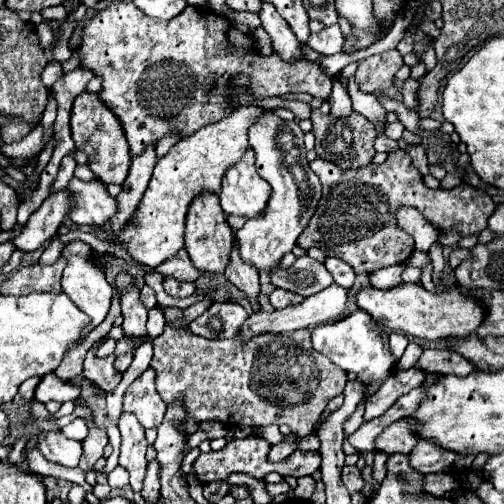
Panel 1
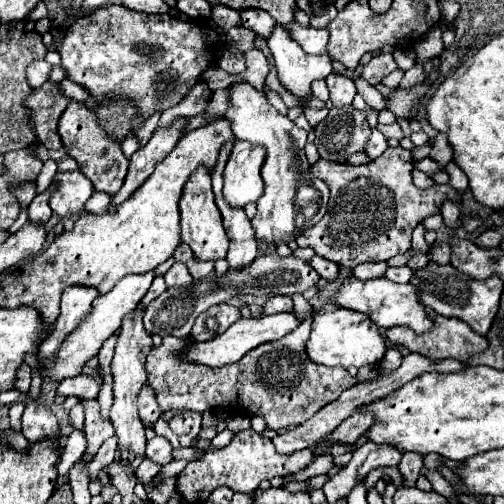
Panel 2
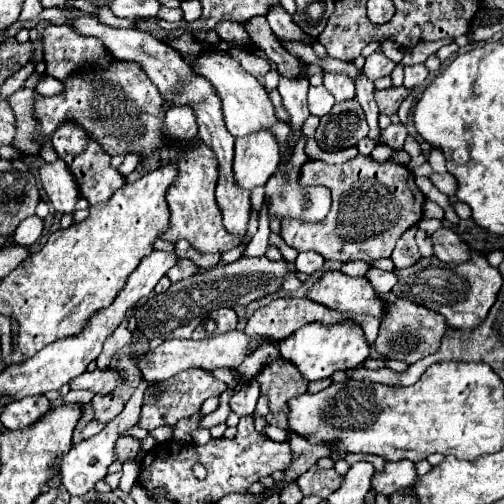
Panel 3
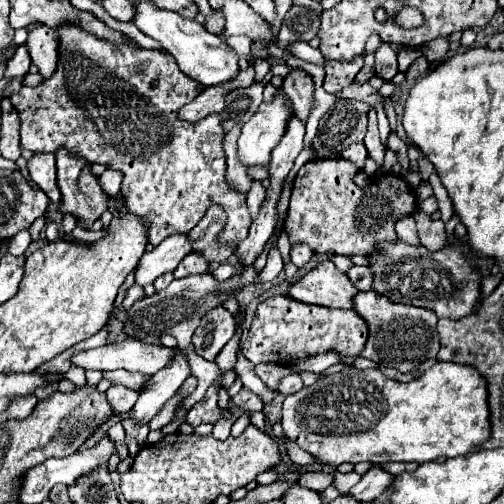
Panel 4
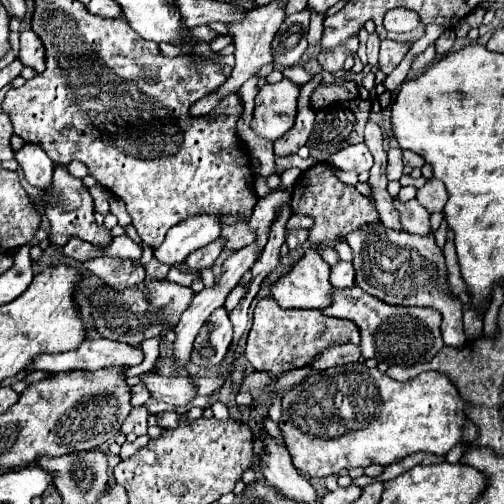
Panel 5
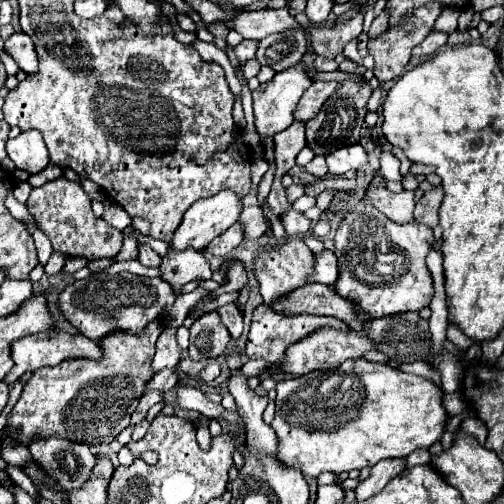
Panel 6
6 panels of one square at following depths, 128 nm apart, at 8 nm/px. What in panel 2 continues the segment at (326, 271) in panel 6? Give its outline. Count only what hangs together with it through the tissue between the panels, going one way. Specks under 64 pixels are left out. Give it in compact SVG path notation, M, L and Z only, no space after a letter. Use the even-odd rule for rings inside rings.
M410 266L388 268L388 270L386 270L386 278L388 278L388 280L392 280L392 282L398 282L398 284L402 284L402 282L410 282L410 278L414 276L414 272L416 272L416 270L412 270Z

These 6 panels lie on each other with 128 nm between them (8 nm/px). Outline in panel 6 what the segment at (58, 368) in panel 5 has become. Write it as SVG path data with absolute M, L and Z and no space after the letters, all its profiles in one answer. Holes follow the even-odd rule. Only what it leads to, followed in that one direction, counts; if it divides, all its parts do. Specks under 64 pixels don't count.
M40 332L40 334L32 334L32 336L24 336L20 340L16 340L12 344L12 360L14 360L14 368L6 374L4 382L6 384L12 384L14 380L18 380L22 374L26 372L36 372L38 368L44 368L44 366L56 366L64 360L76 360L76 358L86 358L86 360L100 360L102 354L102 348L98 342L94 340L88 340L86 336L82 334L68 334L68 332Z

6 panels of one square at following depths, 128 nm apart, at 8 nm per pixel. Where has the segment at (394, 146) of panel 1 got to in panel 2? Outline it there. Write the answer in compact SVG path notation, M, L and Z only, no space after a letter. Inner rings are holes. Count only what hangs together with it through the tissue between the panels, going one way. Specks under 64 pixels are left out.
M372 130L372 136L370 136L368 144L366 144L366 154L370 158L378 158L386 148L388 148L388 140L384 138L384 134L378 132L378 130Z

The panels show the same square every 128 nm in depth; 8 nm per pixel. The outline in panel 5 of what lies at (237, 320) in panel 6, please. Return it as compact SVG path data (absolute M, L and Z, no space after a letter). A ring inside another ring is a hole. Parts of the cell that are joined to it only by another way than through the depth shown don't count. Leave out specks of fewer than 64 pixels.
M238 284L238 286L228 294L228 300L226 300L226 304L224 304L224 308L226 308L228 312L232 312L234 306L244 298L244 294L248 292L248 286L250 286L250 284Z

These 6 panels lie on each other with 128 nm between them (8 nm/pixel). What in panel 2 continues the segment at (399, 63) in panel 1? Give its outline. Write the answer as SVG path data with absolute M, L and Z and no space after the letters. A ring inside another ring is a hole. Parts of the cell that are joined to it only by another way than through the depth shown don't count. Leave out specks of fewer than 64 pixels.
M378 54L378 56L374 56L374 58L362 68L362 76L364 76L364 80L366 80L368 84L376 86L376 84L382 82L384 76L388 76L388 74L390 74L392 70L396 70L396 68L398 68L398 66L396 66L392 54Z

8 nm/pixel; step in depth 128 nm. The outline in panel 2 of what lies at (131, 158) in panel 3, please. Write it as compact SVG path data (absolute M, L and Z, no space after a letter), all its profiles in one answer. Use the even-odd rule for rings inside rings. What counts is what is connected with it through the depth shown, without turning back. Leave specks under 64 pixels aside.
M157 112L156 114L154 114L154 116L152 116L152 118L149 118L146 121L146 124L144 124L144 126L142 126L142 128L139 128L135 132L135 136L139 140L139 148L142 148L142 146L145 146L147 144L148 140L152 137L152 134L154 133L154 131L157 127L157 123L160 119L161 113L162 112ZM226 144L218 156L218 164L216 164L216 170L212 174L212 188L216 194L218 210L224 218L226 234L230 238L230 250L228 250L226 260L228 260L230 268L246 268L258 256L258 248L256 248L256 240L252 234L250 220L246 218L242 208L230 208L222 200L222 170L224 170L228 156L230 156L230 150L232 150L232 144Z

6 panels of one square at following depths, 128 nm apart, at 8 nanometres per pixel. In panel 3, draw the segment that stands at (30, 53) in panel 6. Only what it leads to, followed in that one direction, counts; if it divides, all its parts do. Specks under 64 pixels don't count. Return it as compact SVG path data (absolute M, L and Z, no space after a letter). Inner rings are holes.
M70 24L54 26L44 30L44 62L46 72L52 78L68 80L76 68L88 68L88 64L108 64L114 60L108 48L94 36L80 36Z

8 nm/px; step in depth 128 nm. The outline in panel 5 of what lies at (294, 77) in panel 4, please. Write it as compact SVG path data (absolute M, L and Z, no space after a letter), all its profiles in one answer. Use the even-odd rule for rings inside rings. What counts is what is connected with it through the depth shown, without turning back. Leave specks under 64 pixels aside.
M322 74L315 75L310 82L300 86L300 100L298 100L298 114L296 114L296 122L292 126L292 130L288 130L280 140L274 142L274 152L276 154L294 154L298 152L300 146L306 144L312 128L314 128L314 120L316 120L316 112L312 112L312 106L308 104L308 96L312 96L312 88L316 88L322 80Z

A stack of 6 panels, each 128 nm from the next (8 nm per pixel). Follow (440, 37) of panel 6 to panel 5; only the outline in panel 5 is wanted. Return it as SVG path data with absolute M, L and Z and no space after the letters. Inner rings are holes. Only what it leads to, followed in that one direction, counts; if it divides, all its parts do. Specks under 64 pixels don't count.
M430 44L422 54L418 54L418 56L414 58L412 70L414 70L414 72L422 72L426 66L430 66L430 64L434 62L434 58L436 58L436 50L434 50L434 44Z

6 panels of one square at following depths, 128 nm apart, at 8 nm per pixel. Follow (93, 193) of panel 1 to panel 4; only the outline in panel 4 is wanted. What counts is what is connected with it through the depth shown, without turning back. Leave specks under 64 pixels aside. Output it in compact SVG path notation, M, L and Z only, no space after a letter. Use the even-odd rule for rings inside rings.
M34 154L34 158L28 160L28 172L30 172L30 180L34 180L34 184L50 198L50 202L60 204L54 154Z

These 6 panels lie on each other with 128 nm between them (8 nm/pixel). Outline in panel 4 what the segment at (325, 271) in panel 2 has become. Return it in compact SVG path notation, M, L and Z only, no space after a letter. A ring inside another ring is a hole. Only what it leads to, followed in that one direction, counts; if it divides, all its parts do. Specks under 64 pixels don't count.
M298 244L298 246L294 246L294 248L292 248L292 252L290 252L292 264L296 264L298 268L306 266L306 264L312 260L312 256L314 256L314 252L312 252L306 244Z

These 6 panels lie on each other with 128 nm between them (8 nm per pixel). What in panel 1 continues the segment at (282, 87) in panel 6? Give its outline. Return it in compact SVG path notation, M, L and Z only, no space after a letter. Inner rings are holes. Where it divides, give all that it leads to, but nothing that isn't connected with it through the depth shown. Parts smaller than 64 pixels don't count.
M248 150L246 156L226 170L222 180L220 206L226 214L236 214L244 218L256 218L266 208L272 186L256 172L254 152Z

